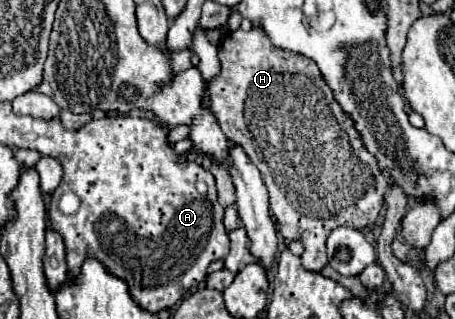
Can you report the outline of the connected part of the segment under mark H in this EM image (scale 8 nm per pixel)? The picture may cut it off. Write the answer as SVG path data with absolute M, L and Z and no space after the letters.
M239 28L219 44L219 60L223 68L209 88L209 108L229 142L243 146L247 156L259 168L279 232L283 238L299 240L305 248L301 256L303 268L309 272L321 272L327 264L325 238L337 226L357 230L371 226L383 206L389 176L379 170L377 160L367 152L353 122L341 112L331 88L311 58L273 46L267 34L259 28L249 32Z

